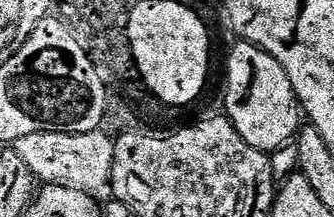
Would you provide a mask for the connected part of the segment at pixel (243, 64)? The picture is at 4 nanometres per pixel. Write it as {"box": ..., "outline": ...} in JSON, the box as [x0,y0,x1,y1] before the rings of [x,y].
{"box":[225,40,300,152],"outline":[[[245,40],[235,41],[226,58],[226,110],[225,117],[257,150],[275,152],[286,141],[299,133],[300,103],[288,72],[267,50],[253,46]]]}

